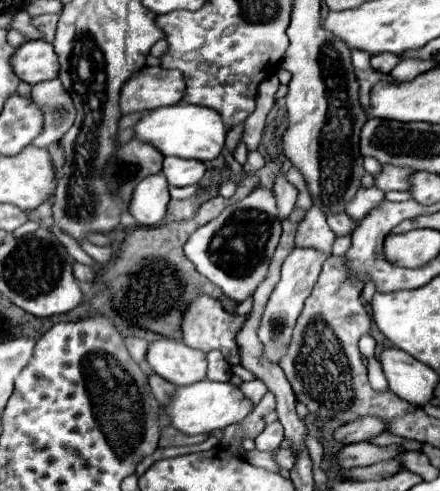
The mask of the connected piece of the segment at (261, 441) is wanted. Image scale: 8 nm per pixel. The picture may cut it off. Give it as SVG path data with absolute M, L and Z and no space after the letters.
M276 420L272 424L268 424L262 434L256 436L256 450L274 450L280 446L280 442L284 440L284 428L282 424Z

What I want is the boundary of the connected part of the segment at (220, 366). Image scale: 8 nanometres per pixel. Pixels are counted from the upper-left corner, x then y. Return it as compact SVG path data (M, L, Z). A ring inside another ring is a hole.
M212 350L206 354L206 358L208 358L208 380L228 382L232 376L232 370L230 370L230 364L224 360L224 356Z

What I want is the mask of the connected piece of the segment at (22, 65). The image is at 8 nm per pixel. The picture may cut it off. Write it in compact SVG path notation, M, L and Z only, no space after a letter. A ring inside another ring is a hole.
M28 40L16 48L12 60L14 74L28 82L38 84L44 80L54 80L58 76L58 60L50 42L46 40Z

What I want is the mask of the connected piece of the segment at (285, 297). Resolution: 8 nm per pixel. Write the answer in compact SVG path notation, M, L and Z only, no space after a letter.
M294 248L294 252L284 260L280 282L276 284L276 288L272 290L272 294L268 298L268 304L266 304L266 310L262 314L260 328L258 328L258 338L264 346L264 356L268 356L268 360L278 364L286 356L296 320L304 308L304 300L310 296L326 258L328 258L326 254L322 254L314 248Z

